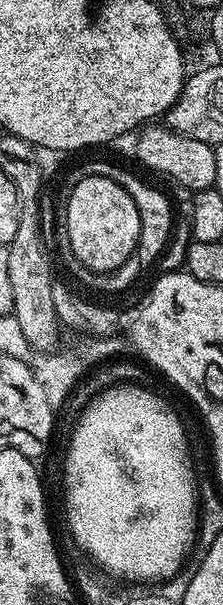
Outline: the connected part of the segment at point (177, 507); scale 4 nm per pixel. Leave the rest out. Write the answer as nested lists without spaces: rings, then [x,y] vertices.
[[[120,384],[110,386],[95,395],[87,403],[82,414],[74,419],[75,431],[71,434],[71,443],[67,446],[67,459],[63,462],[63,490],[67,493],[67,526],[75,537],[75,542],[96,562],[107,569],[108,575],[131,584],[158,584],[174,578],[184,569],[187,553],[192,553],[199,529],[200,499],[195,498],[195,470],[191,467],[191,458],[187,455],[187,434],[183,431],[183,422],[175,415],[175,410],[159,394],[146,390],[143,384]]]

